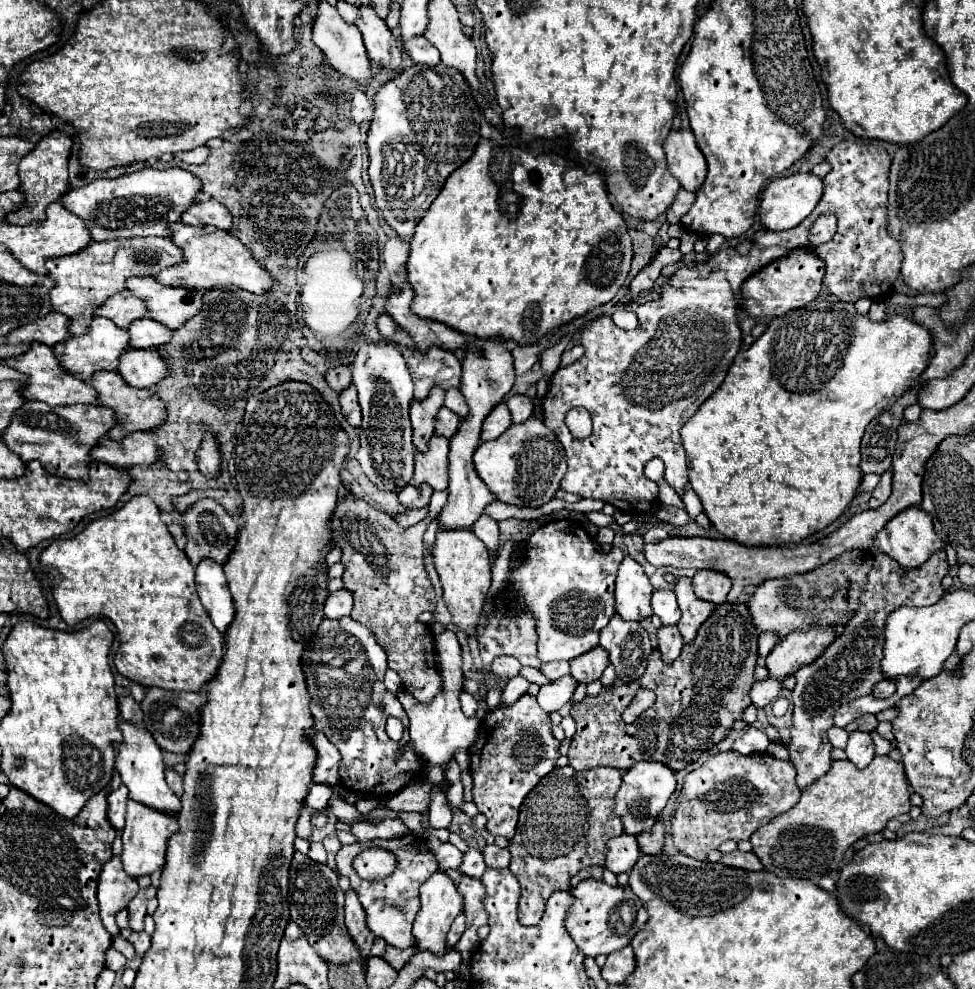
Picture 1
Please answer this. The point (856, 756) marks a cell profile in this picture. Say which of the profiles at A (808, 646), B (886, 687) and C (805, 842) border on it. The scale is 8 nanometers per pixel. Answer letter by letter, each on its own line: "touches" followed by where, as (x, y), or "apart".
A: apart
B: apart
C: touches (863, 767)

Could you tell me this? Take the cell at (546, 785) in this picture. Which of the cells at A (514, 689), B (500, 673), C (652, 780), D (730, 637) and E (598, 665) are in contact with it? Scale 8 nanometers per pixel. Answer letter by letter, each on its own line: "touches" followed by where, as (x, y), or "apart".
A: apart
B: apart
C: touches (615, 798)
D: touches (595, 767)
E: apart

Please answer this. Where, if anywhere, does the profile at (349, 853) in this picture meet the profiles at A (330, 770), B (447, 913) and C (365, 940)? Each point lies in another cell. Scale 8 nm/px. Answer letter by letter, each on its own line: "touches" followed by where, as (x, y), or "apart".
A: apart
B: touches (419, 905)
C: touches (364, 911)

